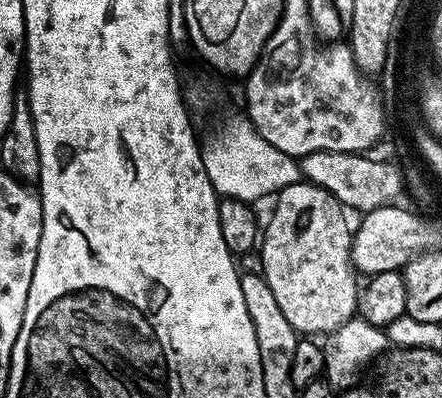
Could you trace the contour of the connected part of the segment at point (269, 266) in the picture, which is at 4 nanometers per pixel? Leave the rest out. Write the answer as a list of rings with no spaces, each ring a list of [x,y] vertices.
[[[300,182],[285,186],[274,197],[275,209],[271,221],[261,232],[261,253],[264,260],[263,281],[273,290],[277,306],[285,313],[289,326],[307,338],[319,338],[336,332],[342,324],[356,319],[361,280],[351,260],[352,225],[347,225],[348,213],[333,194],[321,185]]]

